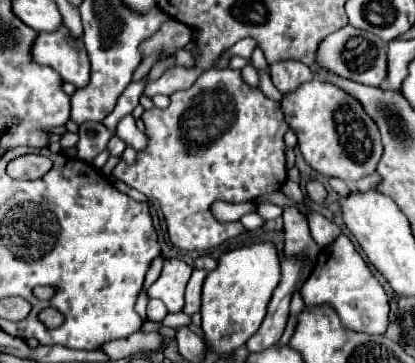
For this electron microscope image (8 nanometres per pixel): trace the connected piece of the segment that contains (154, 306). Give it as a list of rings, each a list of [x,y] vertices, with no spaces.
[[[150,299],[148,301],[148,319],[150,321],[162,321],[166,317],[166,313],[168,311],[166,311],[162,301],[158,301],[158,299]]]

